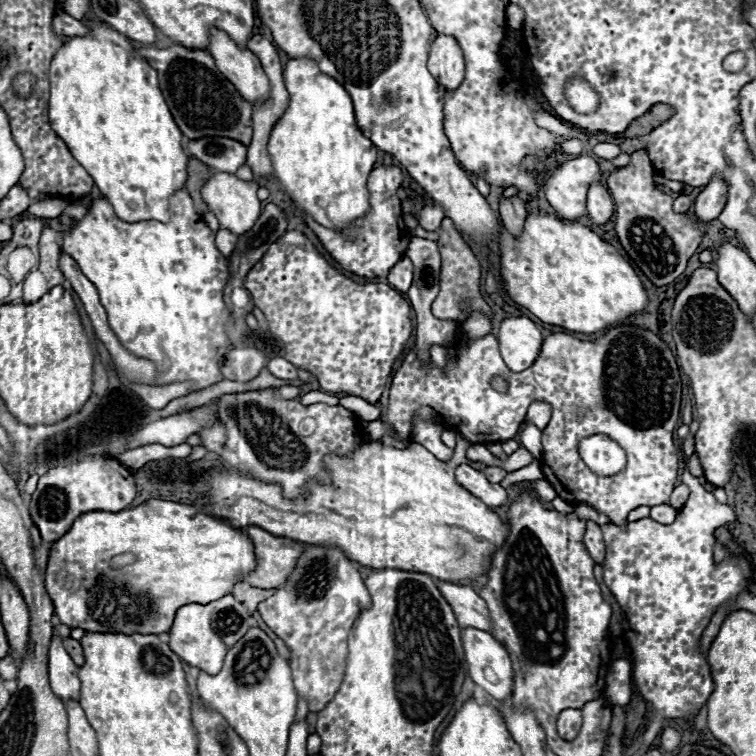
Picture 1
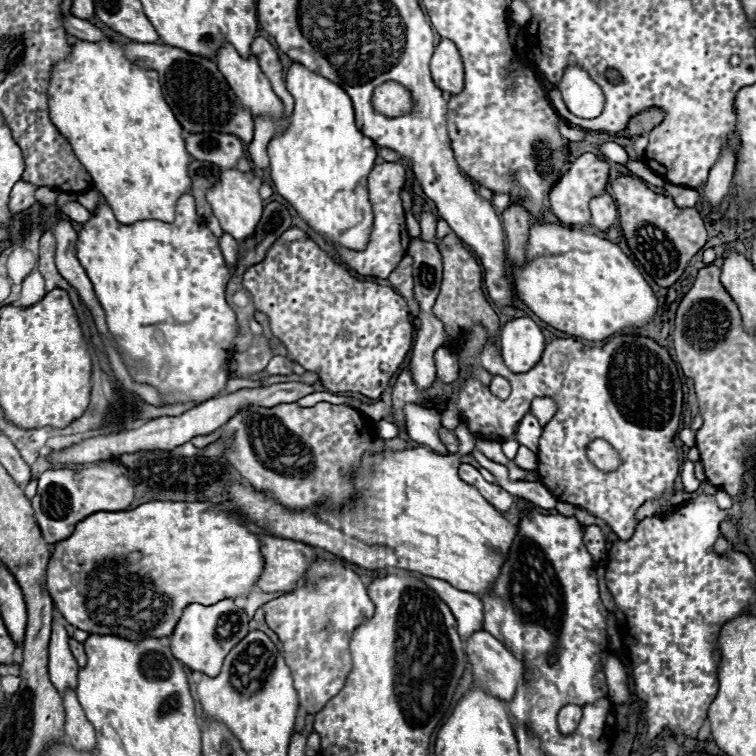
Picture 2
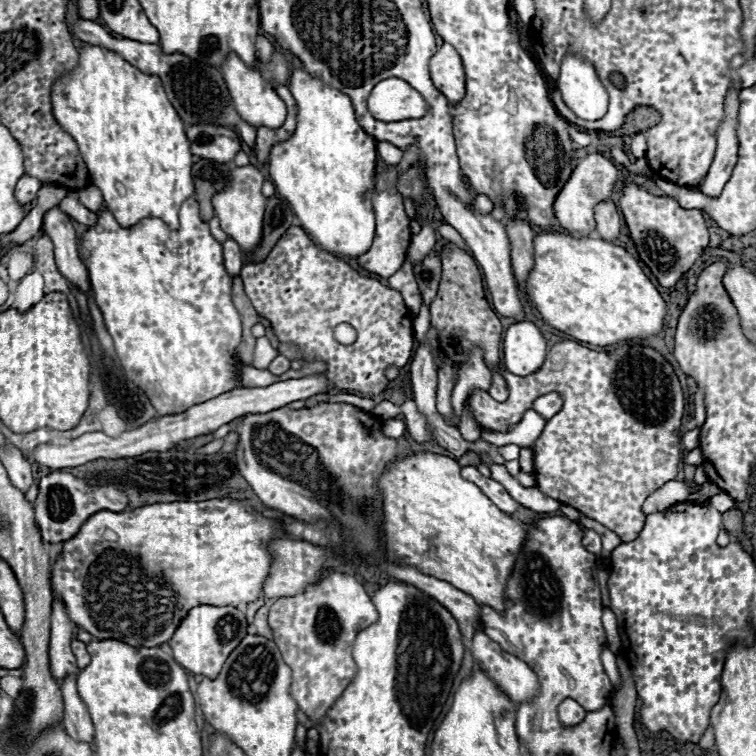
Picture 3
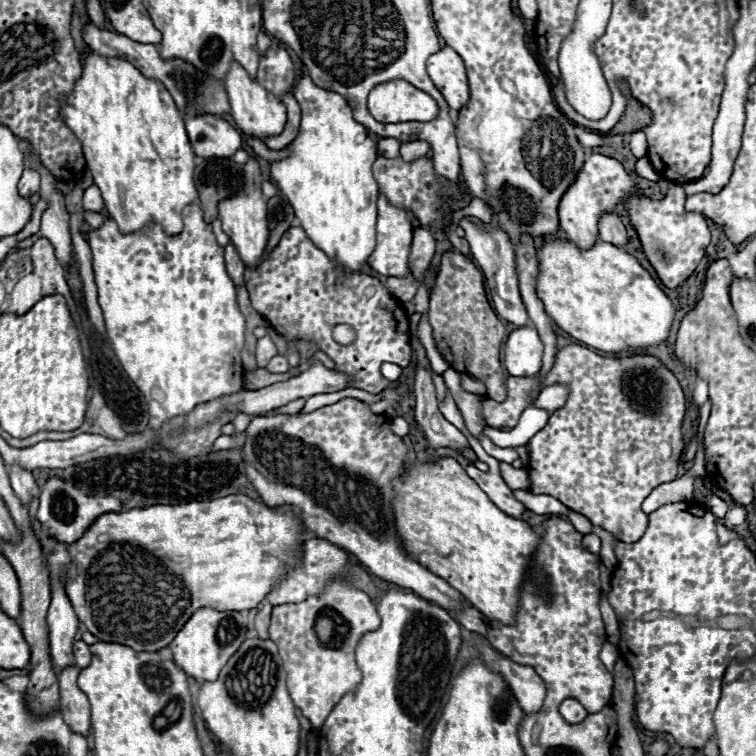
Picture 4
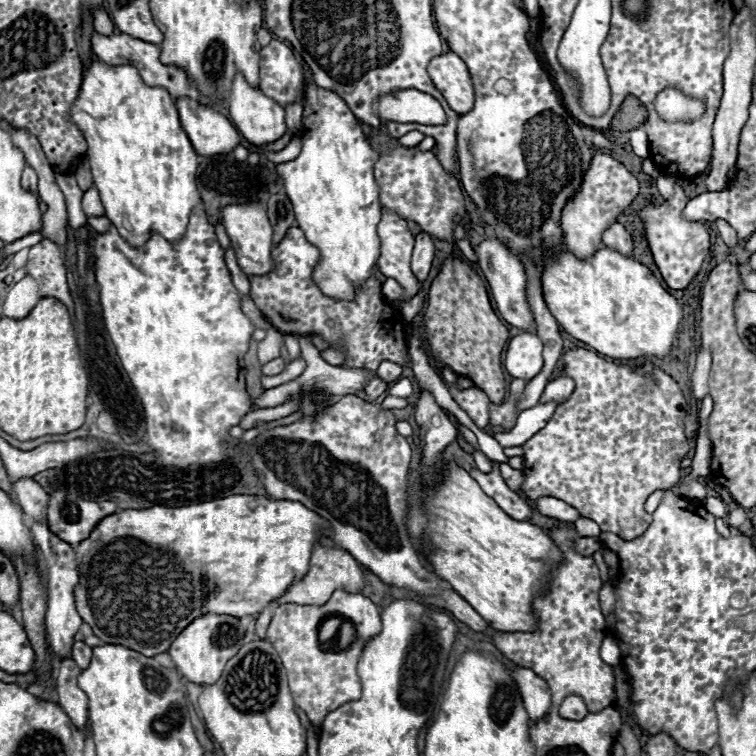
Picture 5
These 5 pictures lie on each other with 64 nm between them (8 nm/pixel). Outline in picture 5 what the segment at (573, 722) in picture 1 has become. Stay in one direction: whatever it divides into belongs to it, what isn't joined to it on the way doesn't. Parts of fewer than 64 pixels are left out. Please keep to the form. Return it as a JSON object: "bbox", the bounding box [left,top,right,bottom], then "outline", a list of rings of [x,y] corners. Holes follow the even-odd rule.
{"bbox":[560,696,588,720],"outline":[[[566,696],[564,702],[560,704],[560,716],[566,720],[582,720],[588,714],[586,704],[582,702],[580,696]]]}

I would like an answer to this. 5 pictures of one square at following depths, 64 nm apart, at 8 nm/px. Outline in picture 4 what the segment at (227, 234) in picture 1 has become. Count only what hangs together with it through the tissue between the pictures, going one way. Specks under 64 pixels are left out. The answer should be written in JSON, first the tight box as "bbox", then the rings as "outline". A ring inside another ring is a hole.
{"bbox":[226,244,244,284],"outline":[[[234,244],[226,246],[226,270],[230,274],[230,278],[234,280],[234,284],[244,284],[244,262],[240,260]]]}

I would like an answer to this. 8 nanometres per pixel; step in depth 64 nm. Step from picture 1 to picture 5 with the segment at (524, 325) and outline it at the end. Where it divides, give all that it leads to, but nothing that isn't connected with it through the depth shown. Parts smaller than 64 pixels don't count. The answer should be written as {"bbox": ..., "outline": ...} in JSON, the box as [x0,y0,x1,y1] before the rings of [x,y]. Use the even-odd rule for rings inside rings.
{"bbox":[504,332,542,380],"outline":[[[520,332],[510,338],[504,366],[512,378],[532,380],[542,370],[542,340],[532,332]]]}

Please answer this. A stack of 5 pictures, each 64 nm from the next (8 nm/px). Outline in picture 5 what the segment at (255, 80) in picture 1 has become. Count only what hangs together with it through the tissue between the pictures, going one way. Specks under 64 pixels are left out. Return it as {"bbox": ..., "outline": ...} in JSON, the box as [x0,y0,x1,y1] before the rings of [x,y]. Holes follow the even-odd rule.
{"bbox":[230,74,286,146],"outline":[[[236,74],[232,80],[232,90],[230,90],[230,118],[234,122],[234,126],[238,128],[238,132],[254,146],[260,144],[270,144],[274,140],[278,140],[280,136],[284,136],[286,132],[286,122],[284,122],[284,108],[280,104],[276,104],[272,98],[268,98],[266,94],[262,94],[262,90],[250,86],[242,74]]]}

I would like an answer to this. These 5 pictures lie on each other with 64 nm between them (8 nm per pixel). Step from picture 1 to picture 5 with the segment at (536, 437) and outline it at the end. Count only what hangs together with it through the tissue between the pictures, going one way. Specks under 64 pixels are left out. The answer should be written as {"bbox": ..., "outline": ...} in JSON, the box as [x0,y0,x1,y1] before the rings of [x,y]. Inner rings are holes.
{"bbox":[494,404,556,446],"outline":[[[536,404],[524,412],[520,412],[516,426],[508,432],[496,432],[494,438],[498,440],[500,446],[522,446],[522,442],[528,442],[544,424],[552,418],[552,412],[556,410],[556,404]]]}

